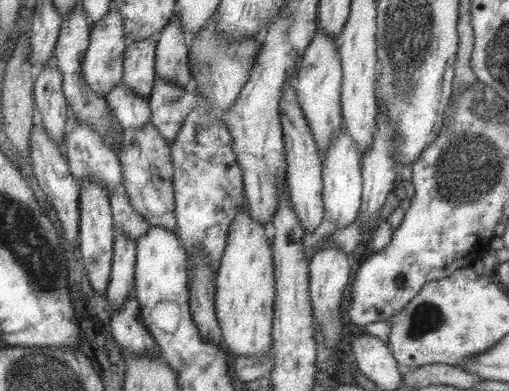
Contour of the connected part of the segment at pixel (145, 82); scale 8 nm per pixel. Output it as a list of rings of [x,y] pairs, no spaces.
[[[156,38],[139,40],[139,42],[127,46],[124,53],[122,82],[141,98],[151,96],[156,81],[156,42]]]

